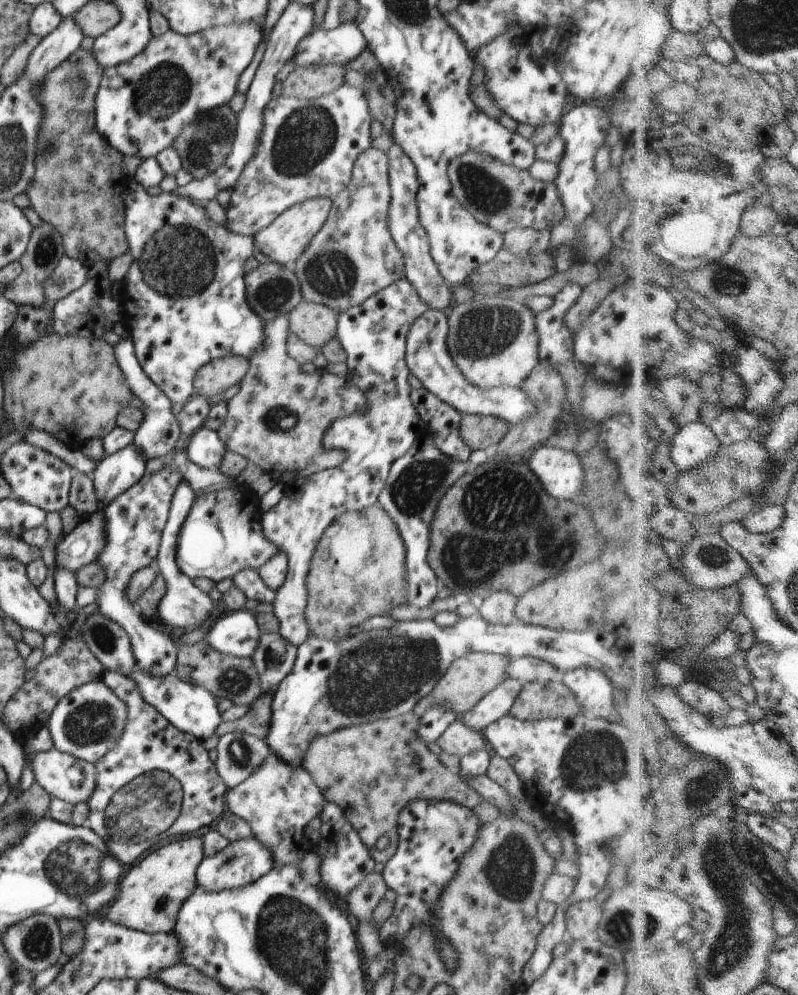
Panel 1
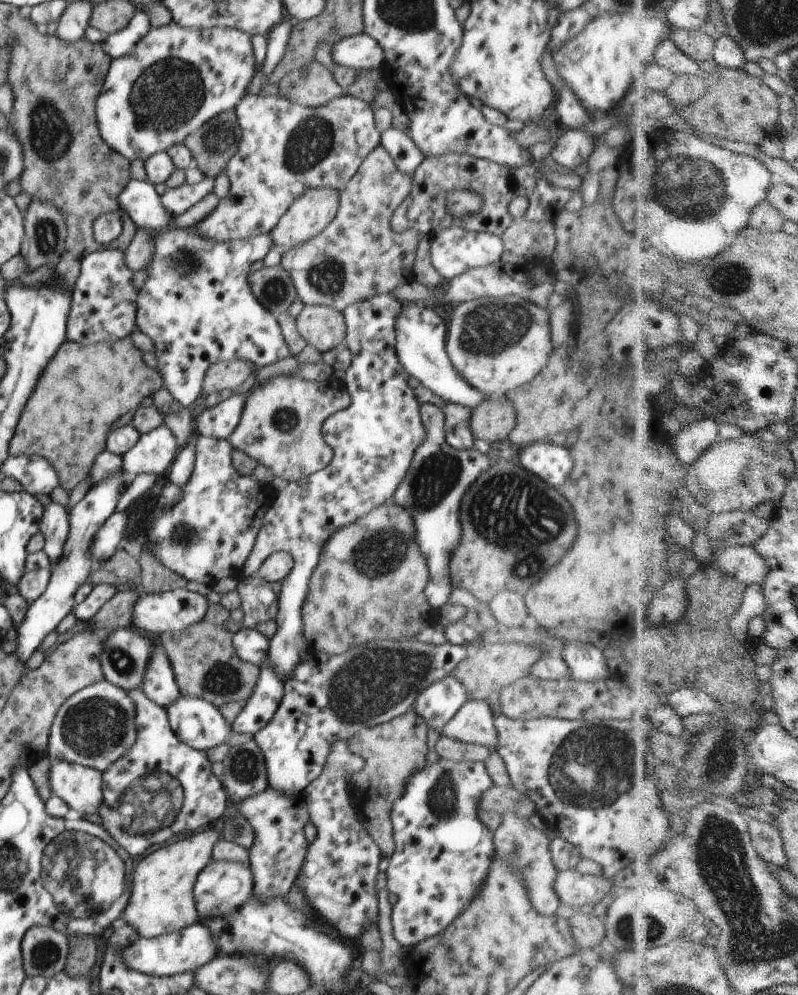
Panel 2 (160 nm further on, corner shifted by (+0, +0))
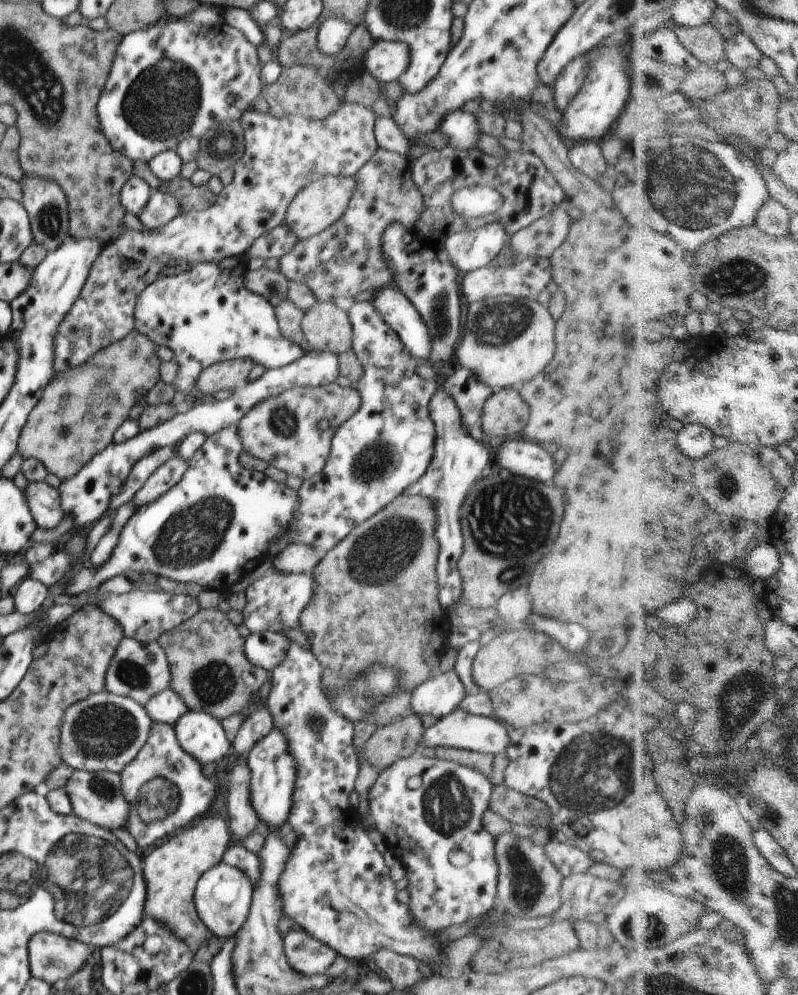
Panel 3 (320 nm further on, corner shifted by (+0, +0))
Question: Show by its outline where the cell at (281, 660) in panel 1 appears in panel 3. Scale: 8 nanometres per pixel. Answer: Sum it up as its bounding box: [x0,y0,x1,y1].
[233,704,273,758]

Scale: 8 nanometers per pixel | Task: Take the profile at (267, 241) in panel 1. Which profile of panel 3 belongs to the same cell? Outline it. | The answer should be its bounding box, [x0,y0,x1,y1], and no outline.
[285,175,357,242]

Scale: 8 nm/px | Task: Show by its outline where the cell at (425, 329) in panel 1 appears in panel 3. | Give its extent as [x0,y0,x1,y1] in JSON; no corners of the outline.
[370,286,433,364]

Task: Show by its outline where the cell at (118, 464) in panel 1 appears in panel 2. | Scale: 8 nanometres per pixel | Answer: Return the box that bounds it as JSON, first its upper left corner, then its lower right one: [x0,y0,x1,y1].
[12,472,130,664]

